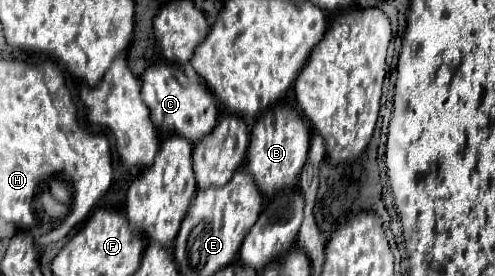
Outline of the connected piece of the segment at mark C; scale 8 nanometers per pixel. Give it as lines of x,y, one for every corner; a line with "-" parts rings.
159,62
145,70
141,82
143,82
141,98
149,108
153,126
161,136
183,136
189,142
197,144
199,140
203,140
213,132
219,110
209,88
201,84
201,80
187,76
181,68
175,68
175,64

